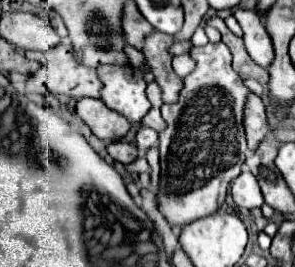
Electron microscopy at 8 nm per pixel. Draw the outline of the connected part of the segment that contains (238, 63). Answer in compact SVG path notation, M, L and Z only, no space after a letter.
M213 16L213 18L207 20L207 24L213 26L213 28L217 28L217 30L221 32L223 42L229 46L229 50L231 50L231 54L233 54L233 68L235 68L235 72L237 72L241 78L255 78L257 82L261 82L263 86L267 86L267 82L269 82L269 72L267 72L265 68L257 66L257 64L251 60L251 56L247 56L247 50L245 50L245 46L243 46L243 40L237 38L237 36L225 26L223 18Z

